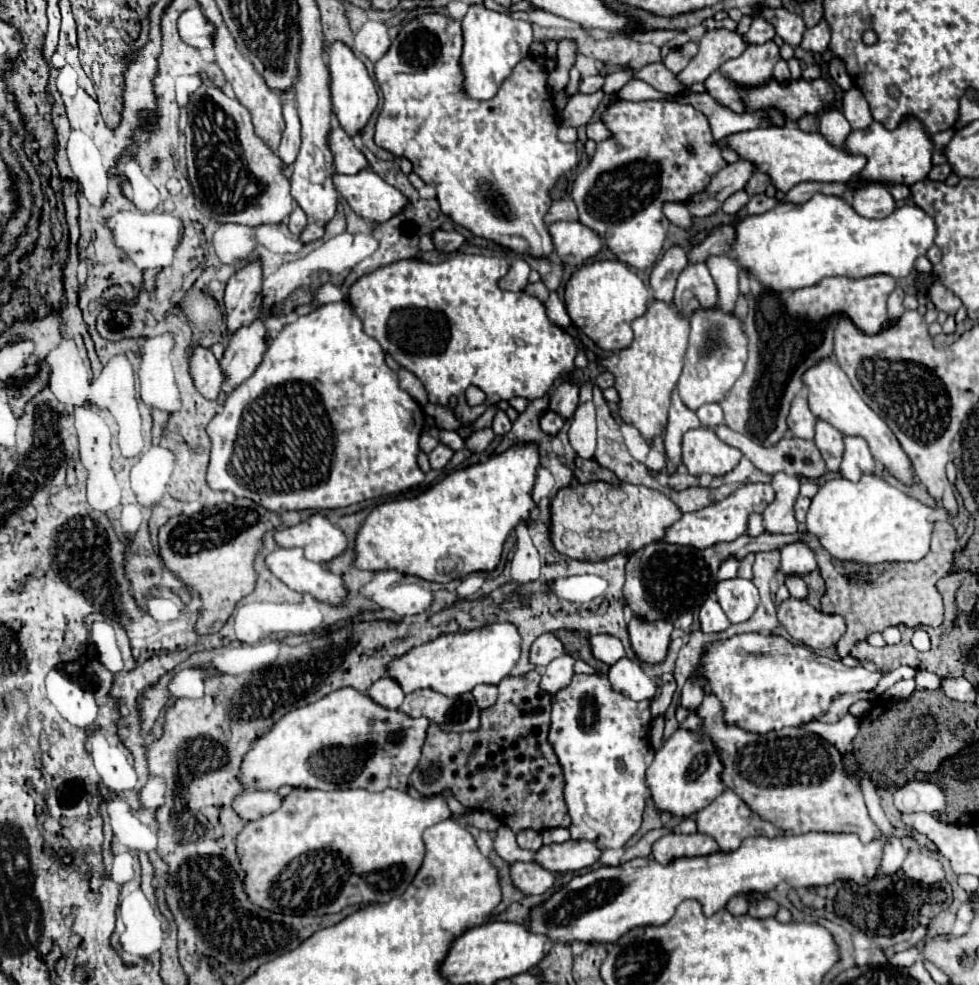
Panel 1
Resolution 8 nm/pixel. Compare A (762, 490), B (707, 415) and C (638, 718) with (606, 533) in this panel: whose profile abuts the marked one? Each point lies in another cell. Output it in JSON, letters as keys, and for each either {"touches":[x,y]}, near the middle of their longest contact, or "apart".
{"A":{"touches":[671,526]},"B":"apart","C":"apart"}

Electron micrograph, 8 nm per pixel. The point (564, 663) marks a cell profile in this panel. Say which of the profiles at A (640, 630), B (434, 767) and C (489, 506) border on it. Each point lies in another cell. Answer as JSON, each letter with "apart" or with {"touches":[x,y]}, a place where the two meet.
{"A":"apart","B":{"touches":[542,687]},"C":"apart"}

